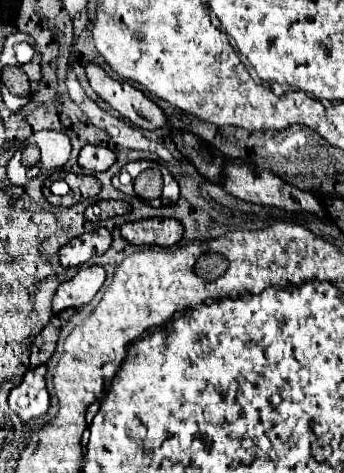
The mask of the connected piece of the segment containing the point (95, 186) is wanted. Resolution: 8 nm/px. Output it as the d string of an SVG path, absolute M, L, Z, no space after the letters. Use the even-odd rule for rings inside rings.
M53 172L45 186L43 186L43 194L45 198L51 202L51 204L57 204L57 206L71 206L71 204L77 204L89 196L95 196L99 194L101 190L101 184L95 176L79 176L79 174L69 174L69 172ZM53 180L65 180L71 188L71 192L67 196L55 196L49 186Z

